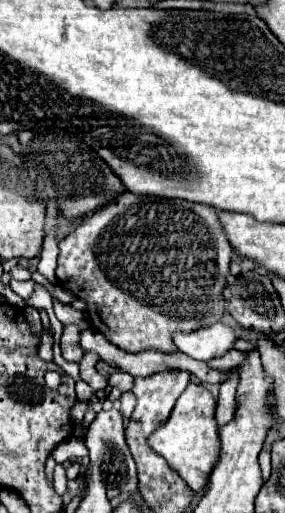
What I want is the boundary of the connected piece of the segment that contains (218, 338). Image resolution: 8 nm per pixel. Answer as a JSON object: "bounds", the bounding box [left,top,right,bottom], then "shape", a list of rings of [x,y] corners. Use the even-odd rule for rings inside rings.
{"bounds":[172,322,236,362],"shape":[[[216,322],[208,328],[196,330],[196,332],[174,334],[172,338],[174,338],[174,344],[180,352],[188,354],[190,358],[208,362],[212,358],[224,356],[228,350],[234,348],[236,332],[230,326]]]}

